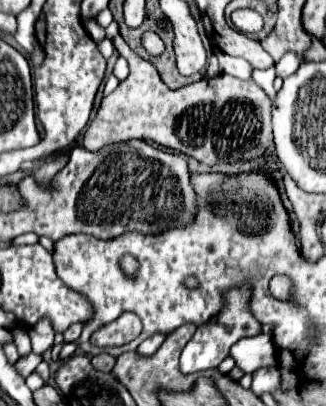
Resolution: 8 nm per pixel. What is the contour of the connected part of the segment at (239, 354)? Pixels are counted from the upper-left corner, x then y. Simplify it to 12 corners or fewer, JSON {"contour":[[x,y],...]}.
{"contour":[[270,334],[242,338],[230,358],[250,374],[258,366],[276,366]]}

